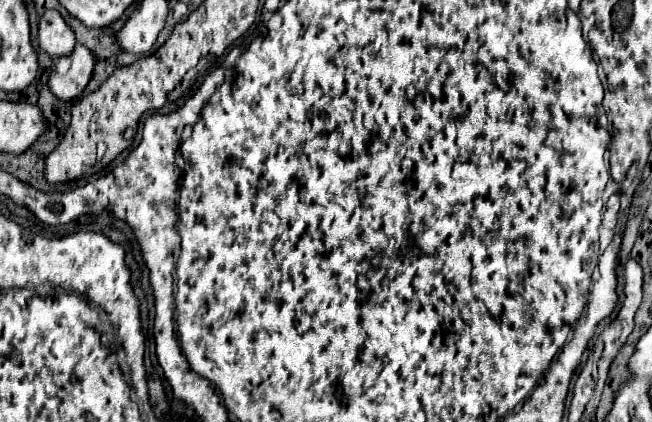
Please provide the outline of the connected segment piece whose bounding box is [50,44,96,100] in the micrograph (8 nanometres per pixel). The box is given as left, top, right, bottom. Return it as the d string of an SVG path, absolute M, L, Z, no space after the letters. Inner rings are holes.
M78 44L72 52L70 70L64 76L52 74L52 78L50 78L52 92L62 100L72 100L72 98L80 96L92 78L94 64L96 64L96 54L88 46Z

